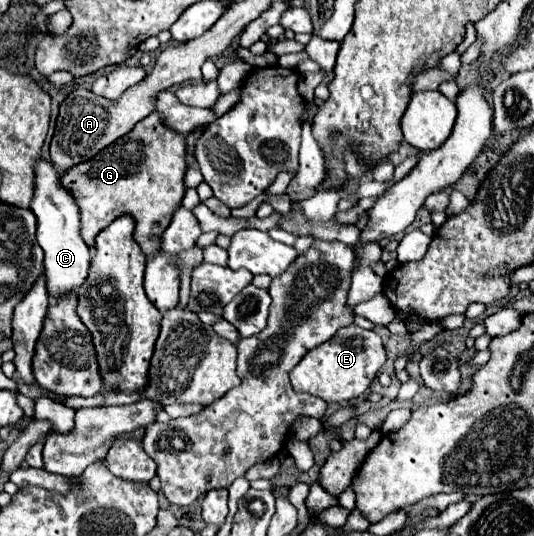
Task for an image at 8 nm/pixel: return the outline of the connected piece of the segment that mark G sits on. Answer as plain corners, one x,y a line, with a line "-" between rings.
152,112
150,116
140,120
134,126
132,132
118,138
114,144
110,144
98,156
94,156
94,160
86,160
86,162
76,164
74,168
66,170
62,174
62,184
66,184
66,188
70,188
70,192
74,192
74,200
78,200
80,222
82,222
80,236
88,244
88,248
94,246
96,236
106,226
110,226
112,220
126,214
126,216
132,216
134,222
136,222
134,240
142,248
142,252
146,256
158,254
160,244
162,244
162,232
168,228
168,224
172,220
172,214
174,214
174,210
178,208
178,204
182,202
182,196
184,196
184,172
186,172
184,156
186,156
184,136
166,128
160,120
160,114

